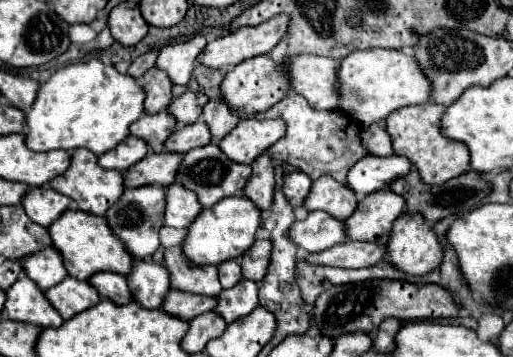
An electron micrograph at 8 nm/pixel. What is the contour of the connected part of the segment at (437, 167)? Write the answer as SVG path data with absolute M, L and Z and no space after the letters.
M431 102L419 104L419 106L405 106L401 110L395 110L389 114L387 132L393 138L393 150L395 154L407 156L411 164L419 168L421 180L427 184L443 184L451 178L461 176L465 170L469 170L469 148L463 142L445 138L441 132L441 116L445 114L445 106L437 106Z

